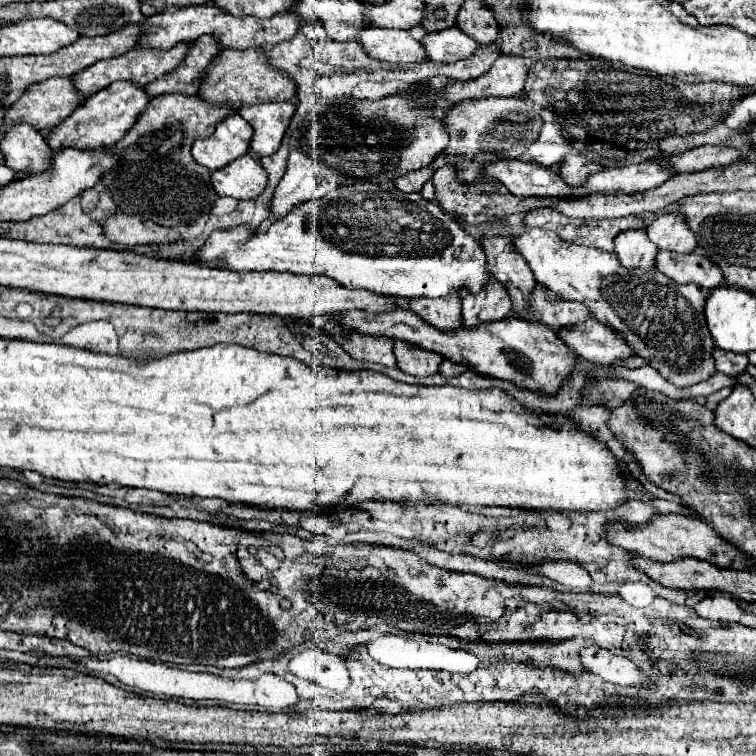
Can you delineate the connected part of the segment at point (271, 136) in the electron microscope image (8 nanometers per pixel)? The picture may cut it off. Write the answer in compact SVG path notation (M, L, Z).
M260 103L260 105L244 105L238 115L246 119L252 129L254 137L250 143L250 149L258 155L272 155L278 151L282 137L290 125L290 119L294 115L292 103Z

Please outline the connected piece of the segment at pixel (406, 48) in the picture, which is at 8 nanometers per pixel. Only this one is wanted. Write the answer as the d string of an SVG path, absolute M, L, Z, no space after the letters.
M368 27L356 35L356 41L370 59L388 63L416 63L424 59L424 49L406 31Z

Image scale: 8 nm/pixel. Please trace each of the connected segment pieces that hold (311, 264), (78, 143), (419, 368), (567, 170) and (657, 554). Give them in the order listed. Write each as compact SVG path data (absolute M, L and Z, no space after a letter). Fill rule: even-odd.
M354 183L344 185L322 199L302 203L294 207L288 217L276 221L268 231L250 233L240 225L228 231L214 231L208 243L198 251L198 259L204 265L228 265L232 271L288 271L304 275L326 275L350 289L376 289L376 293L388 293L404 299L414 297L448 297L450 291L468 289L478 293L484 289L492 275L486 269L486 255L482 245L466 233L466 229L438 205L428 203L418 193L402 193L394 185Z
M116 81L110 87L88 97L84 103L80 103L78 109L74 109L70 113L70 117L66 117L62 123L58 123L48 133L48 145L54 151L68 149L68 147L76 147L76 149L84 149L84 151L112 147L136 123L138 115L146 109L148 103L150 103L150 99L146 97L142 87L136 87L128 81Z
M394 339L394 355L398 361L398 369L416 377L428 377L438 373L438 367L442 363L440 355L428 353L420 347L412 347L410 343L404 343L400 339Z
M568 155L564 157L558 173L568 185L582 185L586 175L596 173L596 163L588 161L584 155Z
M658 515L652 521L638 525L638 527L616 521L606 527L606 541L610 545L632 551L640 557L648 557L652 561L678 561L684 557L694 557L694 559L708 561L708 563L714 563L714 565L726 567L726 569L728 567L740 569L740 567L750 565L750 559L746 559L734 545L724 541L706 521L694 519L694 517L684 517L684 515Z

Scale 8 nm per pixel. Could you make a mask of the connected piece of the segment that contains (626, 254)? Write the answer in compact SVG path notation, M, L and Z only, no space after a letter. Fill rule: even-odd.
M632 229L632 231L624 231L618 233L614 237L614 253L618 257L618 261L628 267L628 269L650 269L652 265L652 257L656 257L656 245L652 245L652 241L648 241L648 235L644 233L644 229Z

